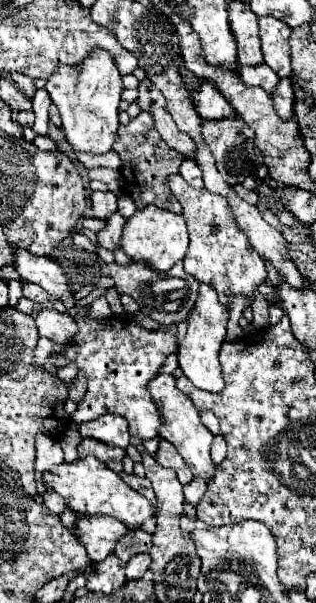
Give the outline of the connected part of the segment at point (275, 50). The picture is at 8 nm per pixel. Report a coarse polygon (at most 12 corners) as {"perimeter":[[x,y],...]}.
{"perimeter":[[262,16],[264,62],[280,76],[290,68],[290,28]]}

